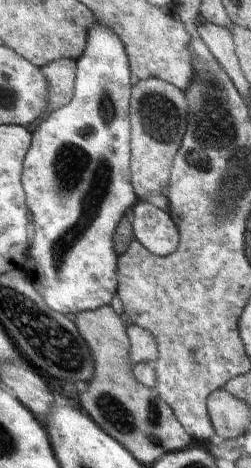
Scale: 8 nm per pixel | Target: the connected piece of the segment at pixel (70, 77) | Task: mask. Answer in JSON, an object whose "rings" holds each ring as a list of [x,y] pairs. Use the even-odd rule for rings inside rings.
{"rings":[[[60,59],[53,63],[48,63],[43,67],[39,67],[42,74],[47,78],[49,86],[49,105],[47,112],[36,123],[24,126],[30,132],[37,127],[37,124],[42,118],[46,118],[52,111],[66,106],[72,100],[75,91],[76,65],[76,61]]]}

